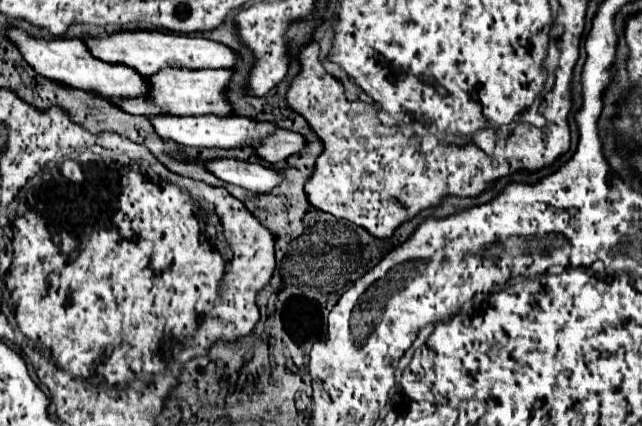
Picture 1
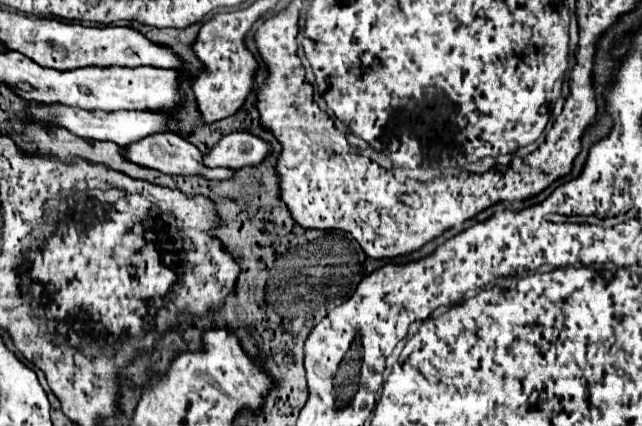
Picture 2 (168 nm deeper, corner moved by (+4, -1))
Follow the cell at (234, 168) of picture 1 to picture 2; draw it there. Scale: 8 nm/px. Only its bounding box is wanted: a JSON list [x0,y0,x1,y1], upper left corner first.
[121,131,233,179]

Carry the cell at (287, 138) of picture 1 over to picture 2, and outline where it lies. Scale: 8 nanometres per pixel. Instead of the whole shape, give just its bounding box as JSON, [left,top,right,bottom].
[205,133,271,169]

